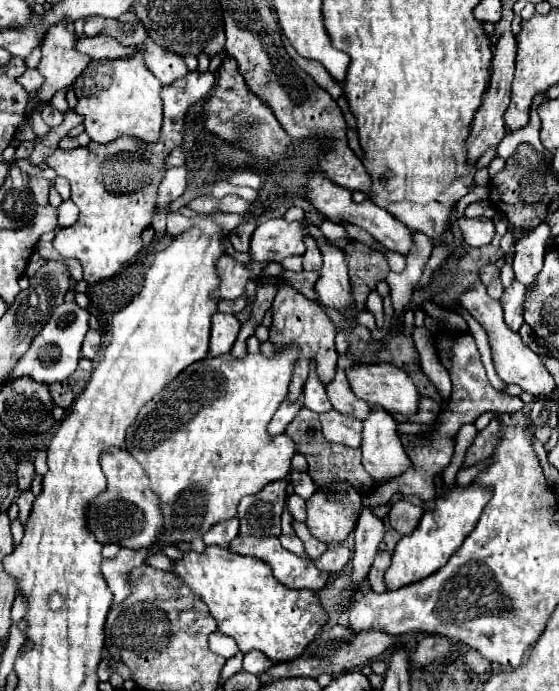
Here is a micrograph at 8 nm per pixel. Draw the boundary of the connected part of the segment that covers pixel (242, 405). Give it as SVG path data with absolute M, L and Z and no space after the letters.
M295 348L273 354L271 358L265 358L263 354L249 354L241 360L207 356L183 370L165 386L165 390L161 390L151 402L147 402L147 406L143 406L139 418L135 418L135 422L131 424L131 430L127 430L125 450L145 468L151 480L151 490L159 498L159 506L163 508L163 534L159 534L159 542L155 542L155 546L149 546L145 550L121 548L113 560L103 560L101 572L115 596L115 604L121 604L127 598L127 576L133 566L145 564L149 554L155 554L165 546L191 542L195 536L203 536L213 524L237 516L237 506L243 496L257 494L269 482L287 478L291 470L291 458L295 454L295 444L291 442L291 438L287 438L287 434L269 438L267 424L287 396L287 386L297 356L299 352Z

